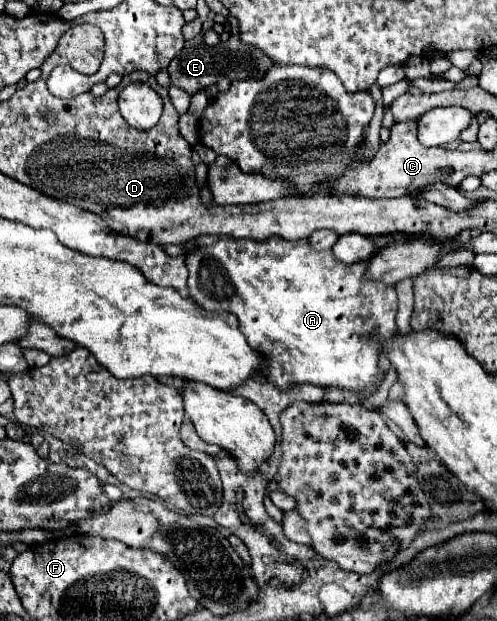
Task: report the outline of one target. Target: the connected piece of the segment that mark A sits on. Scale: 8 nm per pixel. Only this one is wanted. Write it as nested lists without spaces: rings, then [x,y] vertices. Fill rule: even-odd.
[[[268,237],[266,241],[220,239],[214,245],[188,253],[186,267],[190,271],[190,299],[204,311],[228,311],[238,317],[240,331],[248,345],[266,357],[266,369],[260,369],[260,377],[268,379],[278,389],[310,383],[318,387],[364,391],[378,389],[384,381],[378,359],[382,345],[396,331],[398,299],[392,285],[364,279],[368,261],[346,265],[338,261],[330,249],[312,249],[308,239],[286,241],[282,237]],[[362,337],[368,337],[370,343],[364,343]]]

